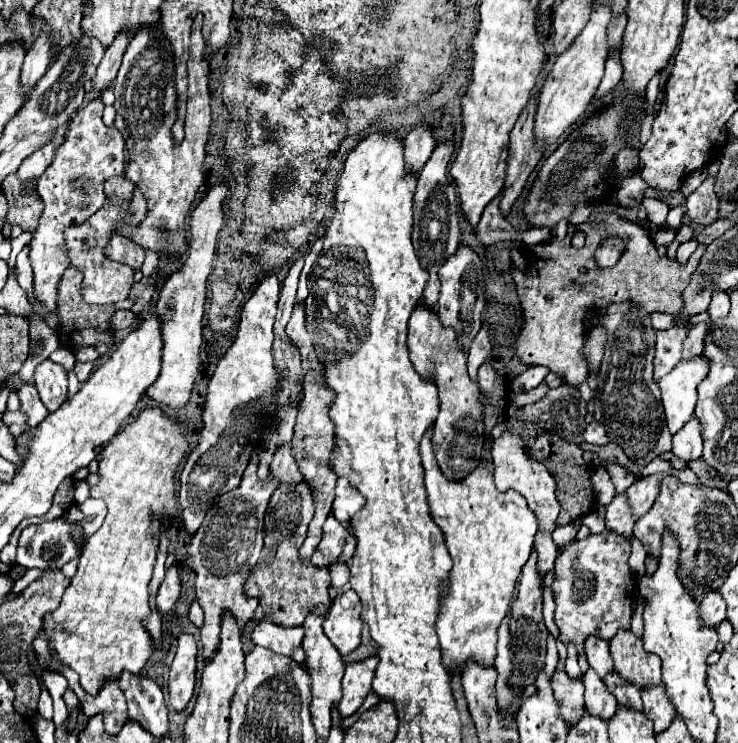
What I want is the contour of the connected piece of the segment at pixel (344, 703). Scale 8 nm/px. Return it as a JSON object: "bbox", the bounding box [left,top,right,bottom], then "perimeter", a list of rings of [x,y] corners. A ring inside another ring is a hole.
{"bbox":[338,657,378,717],"perimeter":[[[368,657],[358,663],[348,663],[342,679],[342,699],[338,703],[340,717],[350,717],[360,709],[372,687],[372,677],[378,665],[378,657]]]}

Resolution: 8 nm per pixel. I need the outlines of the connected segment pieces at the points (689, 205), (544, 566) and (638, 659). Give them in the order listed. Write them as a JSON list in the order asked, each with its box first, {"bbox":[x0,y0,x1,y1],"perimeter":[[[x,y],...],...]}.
[{"bbox":[686,177,718,227],"perimeter":[[[708,177],[688,199],[686,199],[686,221],[694,227],[706,227],[716,221],[718,197],[714,193],[714,179]]]},{"bbox":[490,433,560,577],"perimeter":[[[504,433],[498,439],[494,439],[490,453],[492,453],[492,461],[494,461],[496,489],[498,491],[508,491],[508,489],[518,491],[528,501],[528,507],[532,509],[532,513],[538,519],[538,533],[536,533],[534,547],[538,553],[538,573],[542,573],[542,577],[544,577],[546,573],[550,573],[554,569],[554,559],[558,555],[558,547],[552,541],[552,531],[556,529],[556,517],[560,511],[560,503],[556,499],[556,481],[542,463],[528,457],[522,437],[516,433]]]},{"bbox":[610,631,662,689],"perimeter":[[[618,631],[618,635],[610,641],[610,655],[614,661],[614,671],[638,689],[662,683],[658,655],[646,653],[642,639],[632,635],[632,631]]]}]

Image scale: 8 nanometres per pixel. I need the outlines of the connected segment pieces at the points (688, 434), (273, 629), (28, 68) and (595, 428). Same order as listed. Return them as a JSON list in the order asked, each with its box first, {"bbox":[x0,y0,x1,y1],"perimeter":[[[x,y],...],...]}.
[{"bbox":[672,419,702,465],"perimeter":[[[690,419],[684,429],[680,429],[672,437],[672,455],[682,459],[686,465],[702,455],[702,435],[700,435],[700,423],[698,419]]]},{"bbox":[252,619,304,665],"perimeter":[[[262,619],[252,633],[252,643],[266,647],[278,655],[290,657],[298,665],[304,665],[302,633],[302,627],[280,627],[270,619]]]},{"bbox":[20,31,52,99],"perimeter":[[[42,31],[42,33],[36,37],[32,49],[28,51],[28,55],[26,55],[26,59],[24,59],[22,81],[20,81],[24,99],[30,95],[30,91],[32,91],[34,85],[42,79],[42,75],[46,73],[46,69],[48,69],[48,65],[50,65],[48,51],[52,51],[52,47],[48,47],[48,43],[50,43],[50,41],[48,41],[48,33]]]},{"bbox":[584,421,608,445],"perimeter":[[[592,421],[592,423],[586,427],[586,431],[584,431],[584,441],[586,441],[586,443],[592,443],[592,445],[606,445],[606,443],[608,443],[606,429],[604,429],[600,423]]]}]

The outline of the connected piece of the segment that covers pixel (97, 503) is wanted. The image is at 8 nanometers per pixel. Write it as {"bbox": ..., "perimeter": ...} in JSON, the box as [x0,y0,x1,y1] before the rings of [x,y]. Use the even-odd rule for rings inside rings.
{"bbox":[78,497,106,529],"perimeter":[[[90,497],[90,499],[86,499],[86,501],[80,503],[78,509],[86,515],[86,519],[98,519],[98,529],[100,529],[102,521],[106,517],[106,505],[104,505],[104,501]]]}

